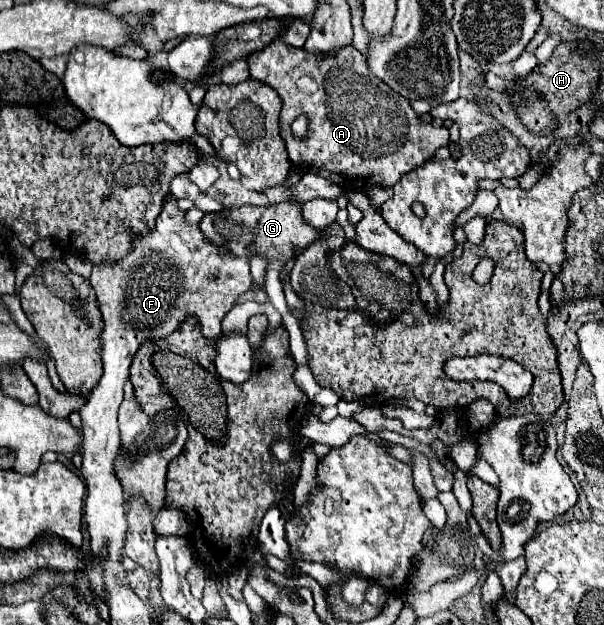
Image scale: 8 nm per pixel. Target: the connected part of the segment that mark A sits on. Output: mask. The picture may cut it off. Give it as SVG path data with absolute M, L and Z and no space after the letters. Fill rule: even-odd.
M273 41L273 43L269 43L267 47L263 47L261 51L255 51L255 53L251 53L249 57L247 57L247 61L249 61L249 71L251 71L251 77L255 79L255 81L261 81L261 83L265 83L265 85L269 85L271 89L275 89L277 91L277 95L281 97L281 101L283 101L283 109L281 109L281 137L285 139L285 145L287 145L287 151L289 151L289 159L291 159L291 163L293 163L293 167L295 169L299 169L301 173L315 173L315 175L319 175L319 177L325 177L325 179L333 179L333 183L335 185L339 185L343 191L367 191L369 187L373 187L373 185L381 185L381 187L393 187L405 173L409 173L411 169L415 169L415 167L419 167L419 165L423 165L425 161L429 161L431 157L433 157L433 153L439 149L439 147L443 147L443 145L449 145L449 131L447 131L447 127L433 127L431 123L423 123L423 119L413 111L413 107L409 105L409 101L405 99L405 97L399 97L399 93L395 93L389 85L385 85L383 81L379 81L375 75L371 75L369 73L369 69L367 69L367 63L365 63L365 57L355 49L355 47L343 47L339 53L335 53L335 55L323 55L323 57L315 57L315 55L311 55L311 53L307 53L305 49L297 49L297 47L291 47L291 45L287 45L287 43L283 43L283 41ZM301 75L311 75L317 83L319 83L319 91L315 93L315 95L305 95L305 93L301 93L299 89L297 89L297 79L301 77ZM299 115L305 115L307 117L307 121L309 121L309 127L307 127L307 135L305 137L295 137L293 133L291 133L291 123L299 117Z

